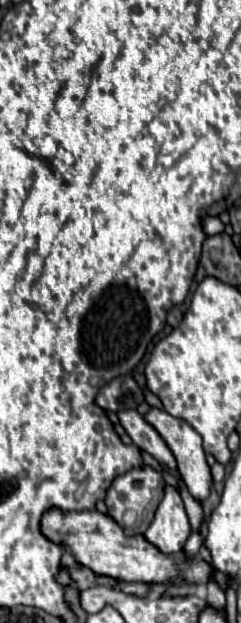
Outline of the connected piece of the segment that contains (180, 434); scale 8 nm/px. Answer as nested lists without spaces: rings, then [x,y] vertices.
[[[152,408],[144,418],[146,418],[148,424],[152,424],[152,426],[156,428],[156,432],[158,432],[158,434],[164,438],[164,442],[170,446],[172,454],[174,454],[176,460],[178,460],[178,470],[180,470],[180,474],[182,474],[182,480],[186,482],[186,486],[188,486],[192,498],[194,498],[196,502],[206,500],[208,494],[210,494],[210,488],[212,488],[212,472],[210,472],[208,462],[206,462],[206,454],[204,454],[204,448],[202,448],[202,438],[200,438],[200,434],[198,434],[188,422],[184,422],[184,420],[180,420],[180,418],[174,418],[174,416],[170,416],[168,412],[164,412],[164,410]]]

